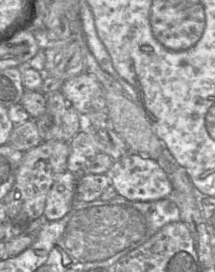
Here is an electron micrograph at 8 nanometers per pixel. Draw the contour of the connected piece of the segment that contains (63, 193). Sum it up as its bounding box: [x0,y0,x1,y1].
[45,170,78,220]

